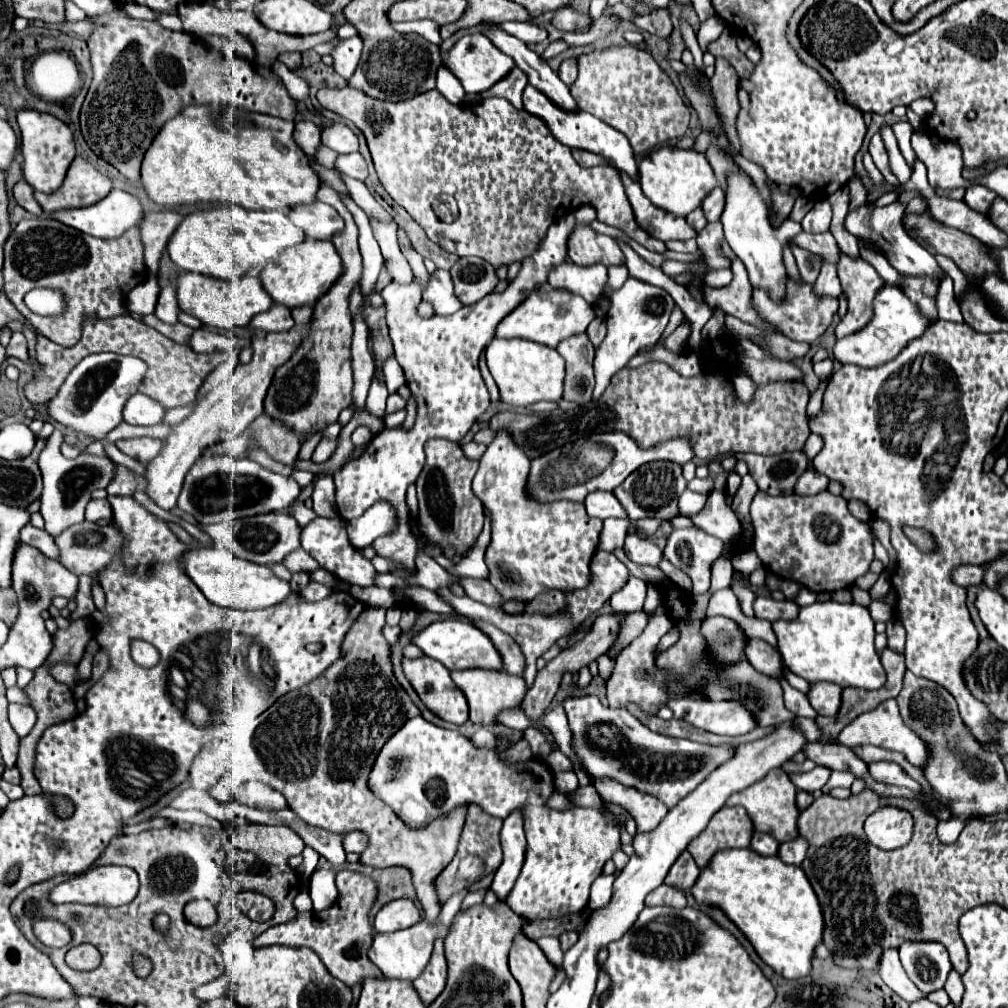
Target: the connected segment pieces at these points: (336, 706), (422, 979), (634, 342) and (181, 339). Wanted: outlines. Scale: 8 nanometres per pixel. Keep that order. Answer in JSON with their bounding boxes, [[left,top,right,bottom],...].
[[240,609,466,919],[412,941,446,1005],[594,277,674,399],[142,315,192,343]]

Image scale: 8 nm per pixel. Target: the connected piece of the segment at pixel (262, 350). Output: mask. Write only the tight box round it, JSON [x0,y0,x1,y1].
[146,325,308,511]

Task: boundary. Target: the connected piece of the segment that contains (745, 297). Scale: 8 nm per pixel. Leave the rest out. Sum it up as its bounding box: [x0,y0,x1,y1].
[714,257,762,323]

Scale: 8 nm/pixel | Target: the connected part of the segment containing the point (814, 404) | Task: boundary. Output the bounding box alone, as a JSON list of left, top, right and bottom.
[808,381,828,415]

